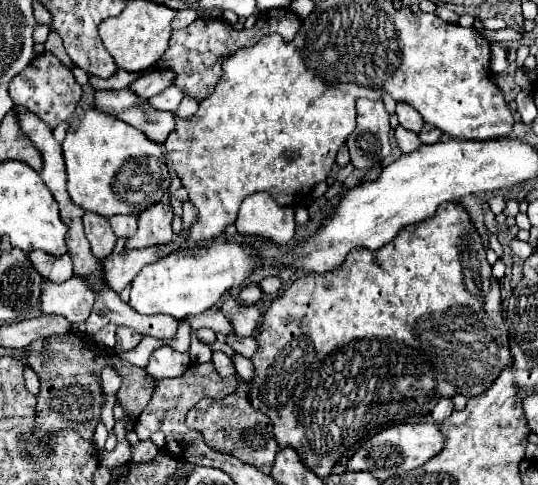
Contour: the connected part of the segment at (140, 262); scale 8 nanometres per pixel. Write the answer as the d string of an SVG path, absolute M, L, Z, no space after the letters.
M163 245L149 247L149 249L139 249L139 251L123 251L119 255L109 255L103 265L105 265L105 281L109 287L117 293L121 293L145 267L147 263L157 261L157 251Z

